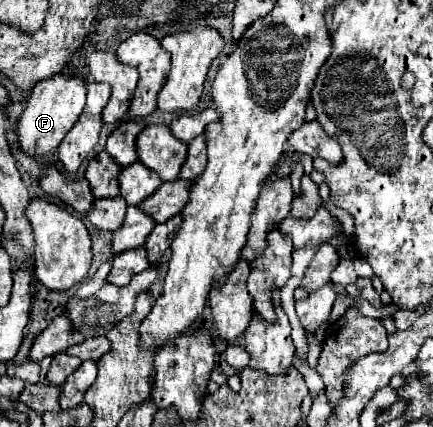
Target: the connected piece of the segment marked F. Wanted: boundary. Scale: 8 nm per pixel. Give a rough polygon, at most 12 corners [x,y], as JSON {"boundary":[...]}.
{"boundary":[[80,78],[34,86],[16,124],[20,150],[46,160],[86,104]]}

